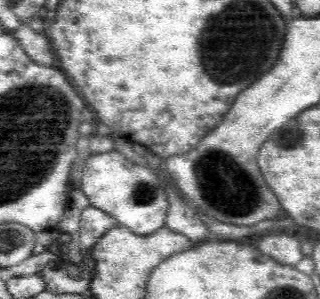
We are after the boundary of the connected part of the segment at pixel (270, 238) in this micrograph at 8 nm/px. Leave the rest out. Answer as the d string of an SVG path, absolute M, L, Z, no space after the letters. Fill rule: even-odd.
M281 232L262 233L258 235L256 246L267 256L281 264L296 267L304 258L302 243L296 236Z

